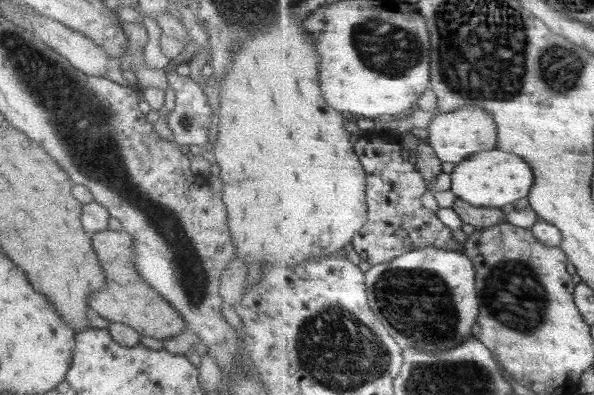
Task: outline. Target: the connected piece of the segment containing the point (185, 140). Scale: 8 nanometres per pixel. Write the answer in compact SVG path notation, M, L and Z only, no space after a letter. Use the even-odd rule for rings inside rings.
M172 67L166 73L167 83L175 95L174 107L165 118L174 136L173 141L193 150L204 146L212 111L202 85L196 84L189 76L178 75Z

